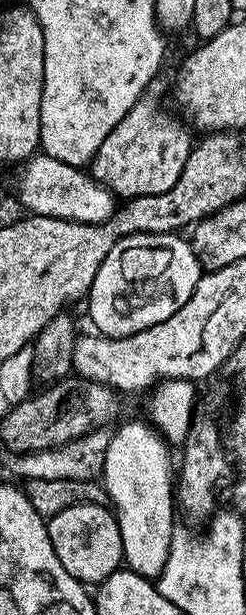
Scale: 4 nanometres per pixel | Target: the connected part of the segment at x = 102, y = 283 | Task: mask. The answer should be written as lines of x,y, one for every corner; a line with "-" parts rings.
182,234
130,235
119,239
109,257
101,261
97,277
85,296
91,323
100,336
109,339
141,333
177,313
193,293
201,268
190,242

